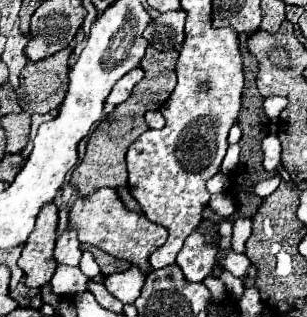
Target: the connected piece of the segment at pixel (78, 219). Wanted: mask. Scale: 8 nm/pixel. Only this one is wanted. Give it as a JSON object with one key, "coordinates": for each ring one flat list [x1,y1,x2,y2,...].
{"coordinates":[[98,189,96,193,92,193,90,197,78,197,72,211,70,211,70,223,74,227,74,231,78,233,78,241,80,243,88,243,94,245,102,251,106,251,108,255,114,255,118,259,126,259,130,261,134,267,138,267,144,275,148,275,152,271,150,267,150,255,162,247,166,243,166,229,148,221,146,217,140,217,132,211,128,211,118,193,114,189]]}

